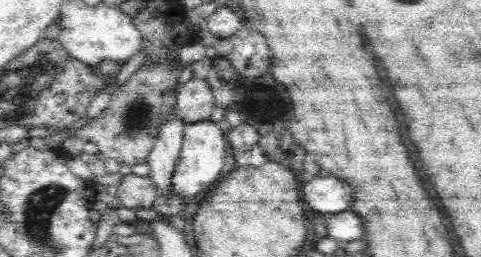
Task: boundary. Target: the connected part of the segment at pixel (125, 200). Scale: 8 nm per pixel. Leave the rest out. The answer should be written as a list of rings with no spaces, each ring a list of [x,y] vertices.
[[[134,173],[124,175],[117,184],[116,198],[122,207],[138,211],[140,209],[150,209],[155,206],[158,194],[152,179],[139,177]]]

